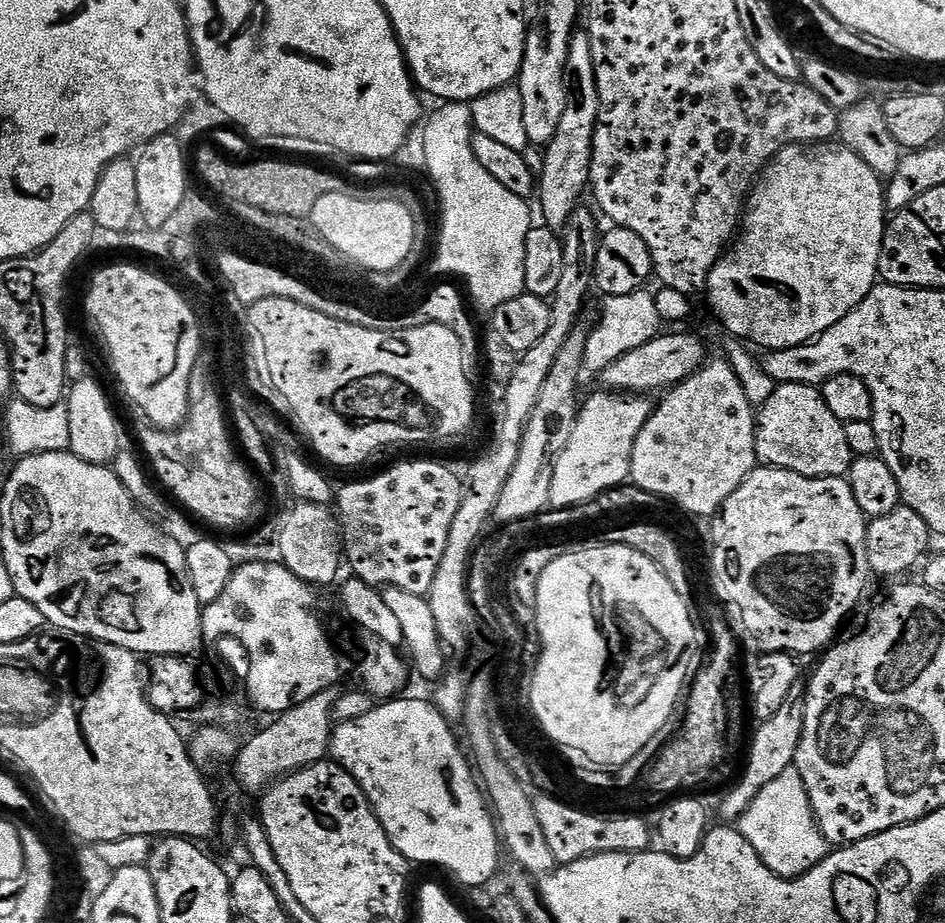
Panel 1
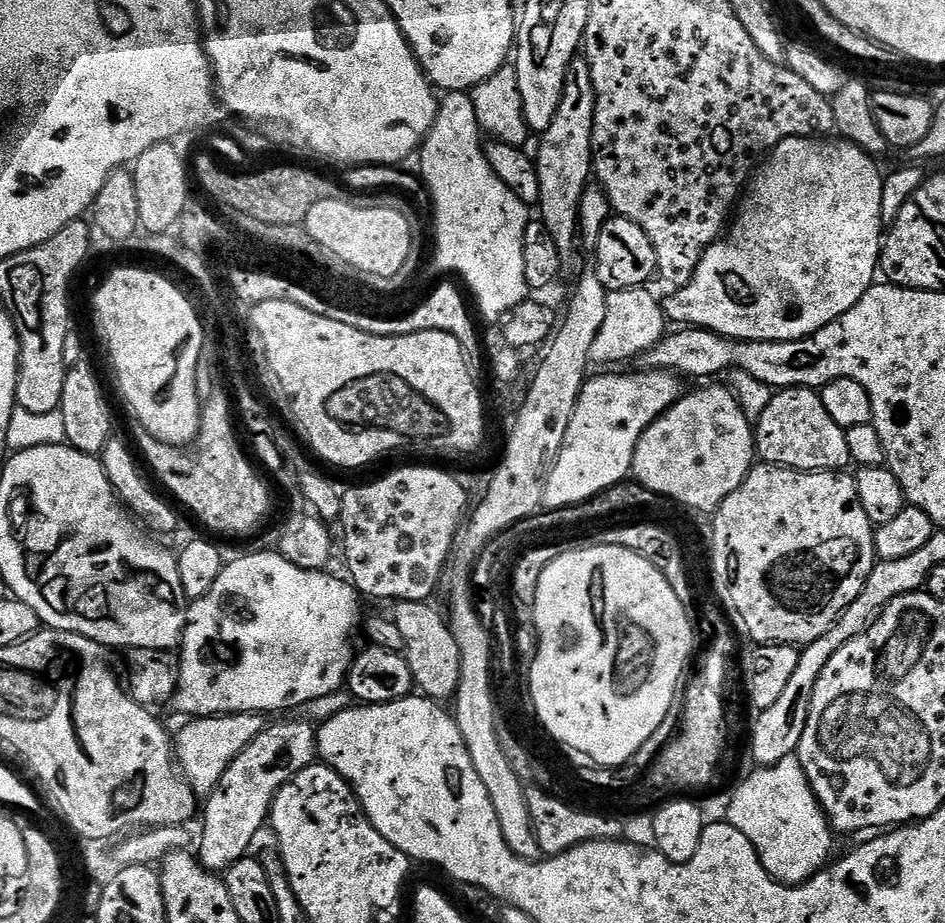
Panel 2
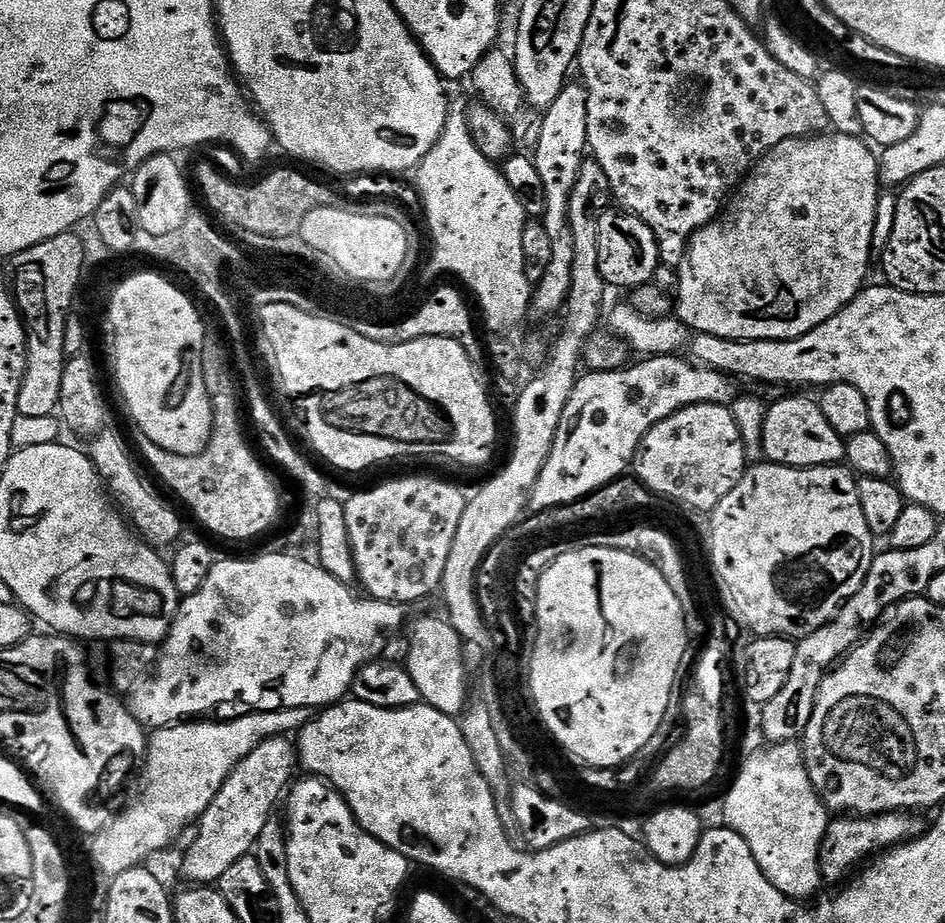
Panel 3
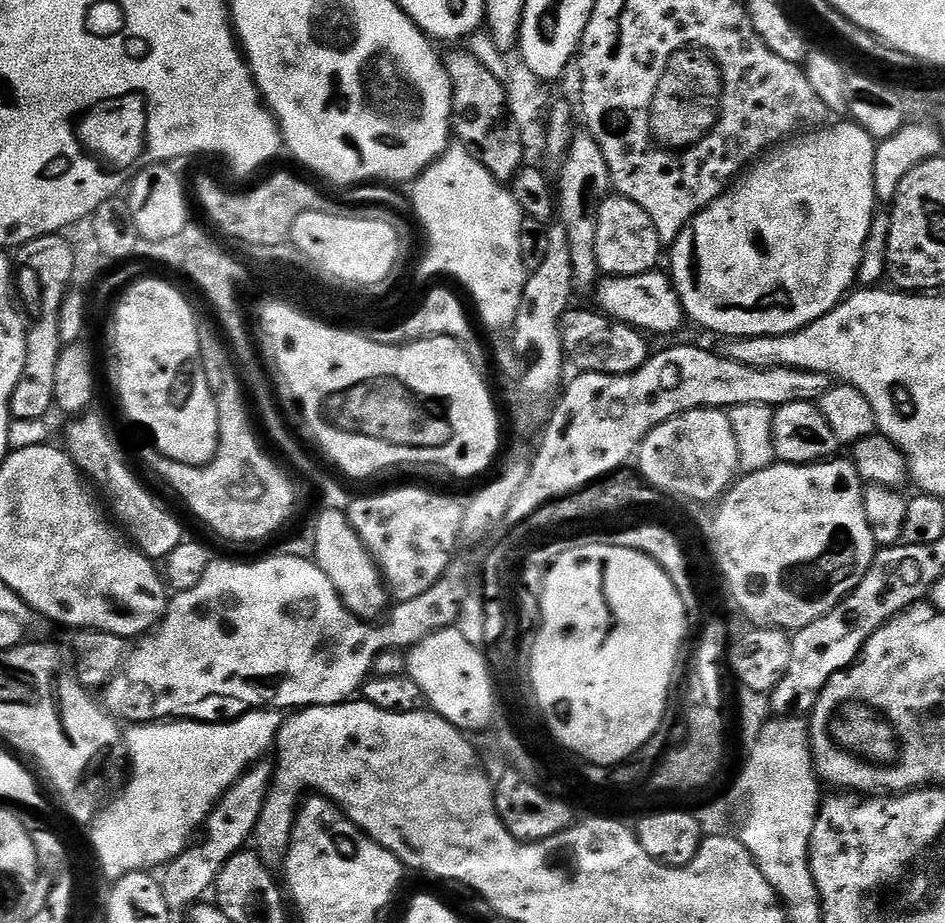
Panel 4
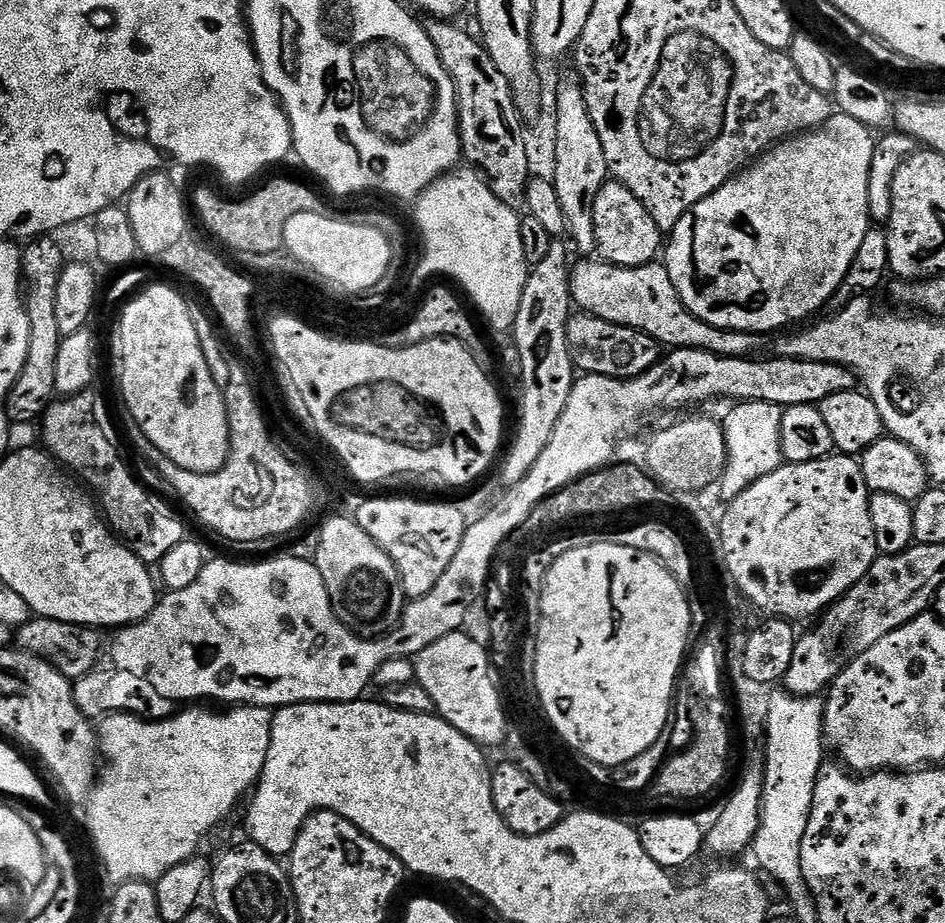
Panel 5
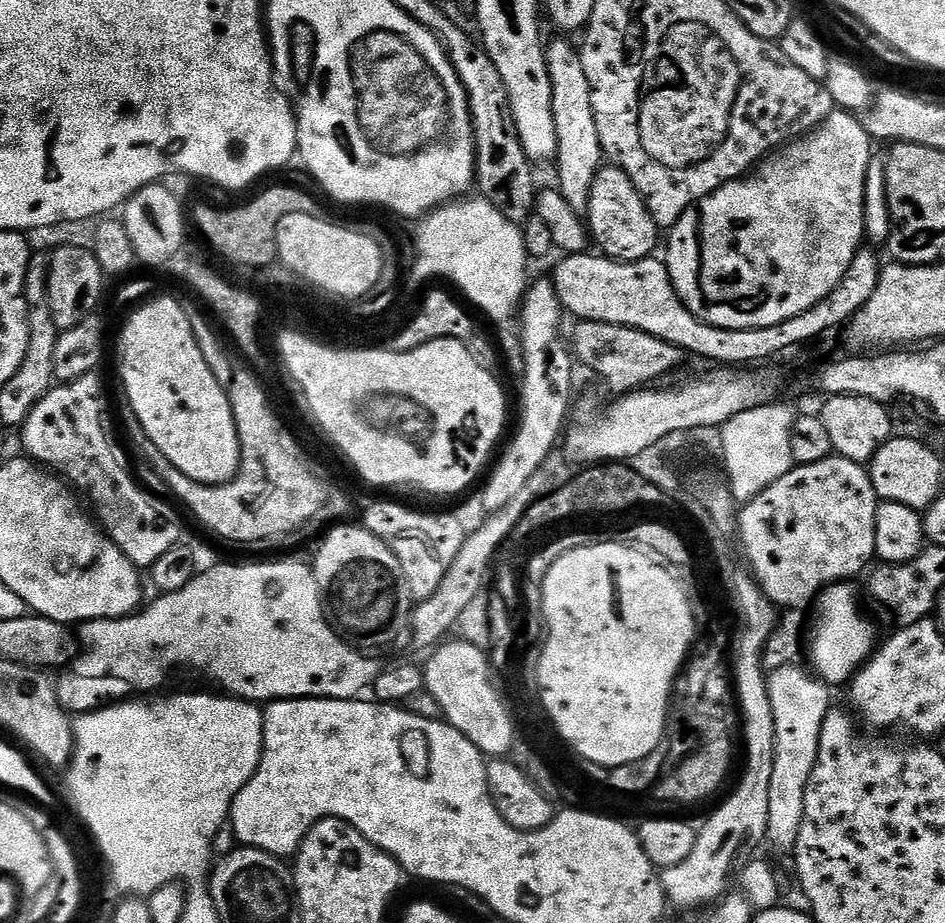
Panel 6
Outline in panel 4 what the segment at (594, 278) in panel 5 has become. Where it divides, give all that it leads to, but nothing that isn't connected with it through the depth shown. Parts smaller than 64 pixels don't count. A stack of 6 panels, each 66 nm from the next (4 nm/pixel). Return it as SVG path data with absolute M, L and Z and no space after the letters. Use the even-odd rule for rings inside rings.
M660 270L634 274L633 276L609 276L601 279L595 285L596 300L599 311L603 315L613 319L618 324L629 324L632 328L639 330L641 333L657 332L660 336L668 336L671 332L679 330L683 324L686 324L686 313L683 306L680 305L680 295L676 292L676 285L672 283L667 275L664 276Z

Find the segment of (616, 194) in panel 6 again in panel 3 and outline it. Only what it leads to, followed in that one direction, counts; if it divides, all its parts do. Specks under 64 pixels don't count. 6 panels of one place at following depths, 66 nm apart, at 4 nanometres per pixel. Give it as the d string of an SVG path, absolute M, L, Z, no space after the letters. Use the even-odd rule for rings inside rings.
M604 210L596 217L598 270L605 285L635 290L643 284L651 284L657 278L656 267L661 267L660 246L652 228L642 218L631 212Z

